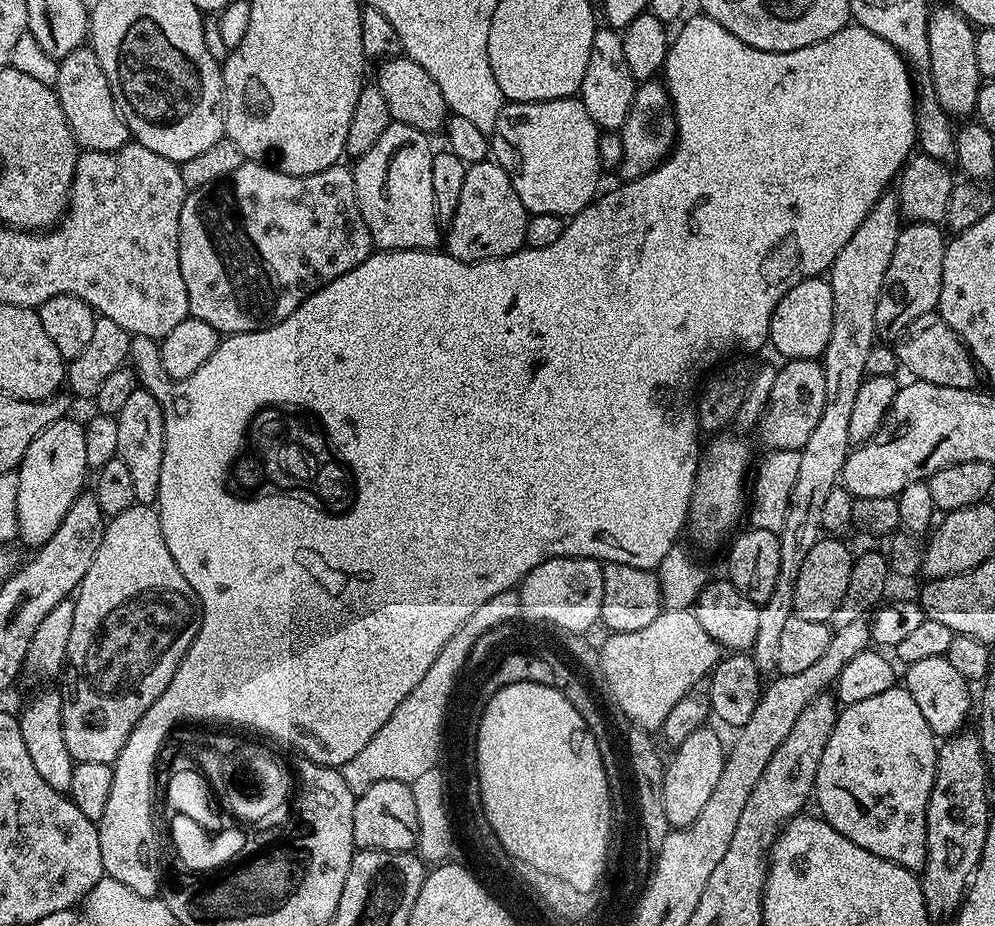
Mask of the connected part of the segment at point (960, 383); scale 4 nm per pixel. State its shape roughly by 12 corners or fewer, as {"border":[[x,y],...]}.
{"border":[[939,311],[914,318],[895,340],[909,377],[976,388],[968,348]]}

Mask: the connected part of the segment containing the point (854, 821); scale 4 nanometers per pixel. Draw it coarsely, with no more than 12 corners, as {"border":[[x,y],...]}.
{"border":[[903,686],[841,707],[814,804],[923,869],[937,736]]}

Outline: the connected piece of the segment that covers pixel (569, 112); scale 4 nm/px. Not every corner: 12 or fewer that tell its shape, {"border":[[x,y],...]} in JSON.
{"border":[[579,98],[508,102],[490,152],[533,216],[601,191]]}

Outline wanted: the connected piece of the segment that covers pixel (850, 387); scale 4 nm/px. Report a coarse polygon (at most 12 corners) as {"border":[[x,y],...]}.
{"border":[[885,194],[834,258],[826,402],[778,533],[782,562],[750,655],[776,672],[794,582],[850,451],[902,227]]}

